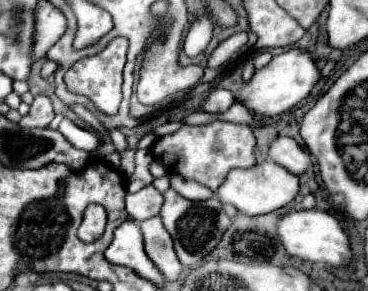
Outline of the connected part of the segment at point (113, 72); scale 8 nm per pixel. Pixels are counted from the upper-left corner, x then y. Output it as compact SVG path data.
M116 37L98 55L76 61L64 75L68 91L88 97L96 105L96 109L100 109L102 113L116 115L122 101L122 69L126 65L126 53L128 53L128 41L122 37Z

